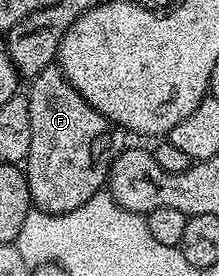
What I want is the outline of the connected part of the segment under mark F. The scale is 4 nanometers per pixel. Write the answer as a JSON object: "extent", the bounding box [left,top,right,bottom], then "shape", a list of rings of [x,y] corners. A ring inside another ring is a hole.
{"extent":[26,65,118,215],"shape":[[[53,65],[42,69],[42,73],[31,76],[32,83],[26,88],[30,105],[30,153],[26,160],[28,188],[32,194],[33,204],[41,211],[49,211],[51,215],[64,215],[68,211],[78,209],[90,201],[90,197],[101,194],[108,181],[108,170],[118,154],[114,124],[98,109],[94,109],[70,85],[59,66]]]}

